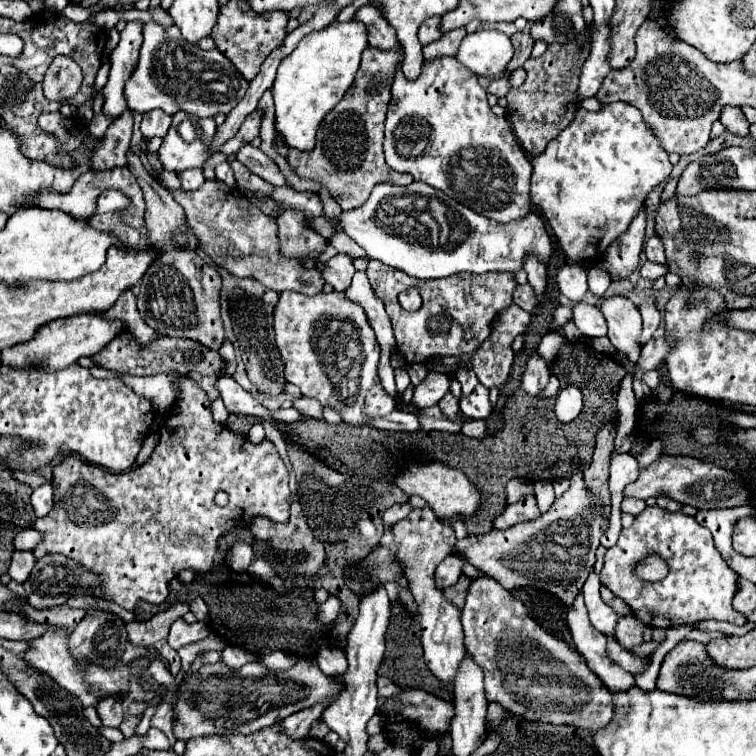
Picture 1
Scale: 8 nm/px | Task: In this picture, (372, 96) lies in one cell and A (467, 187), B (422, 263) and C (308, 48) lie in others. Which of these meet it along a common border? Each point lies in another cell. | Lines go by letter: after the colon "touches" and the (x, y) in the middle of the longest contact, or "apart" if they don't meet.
A: touches (383, 132)
B: touches (374, 187)
C: touches (325, 115)

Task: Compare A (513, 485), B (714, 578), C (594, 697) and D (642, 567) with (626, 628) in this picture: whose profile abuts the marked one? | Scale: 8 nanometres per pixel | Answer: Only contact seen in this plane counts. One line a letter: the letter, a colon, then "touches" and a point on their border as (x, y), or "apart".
A: apart
B: touches (640, 619)
C: apart
D: apart

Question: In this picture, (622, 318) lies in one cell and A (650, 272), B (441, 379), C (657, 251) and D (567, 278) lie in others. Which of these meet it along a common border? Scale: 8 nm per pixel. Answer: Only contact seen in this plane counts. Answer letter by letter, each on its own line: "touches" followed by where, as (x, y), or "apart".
A: apart
B: apart
C: apart
D: apart

